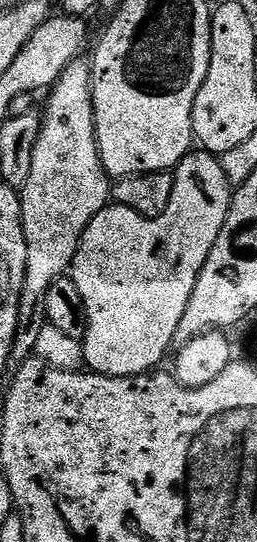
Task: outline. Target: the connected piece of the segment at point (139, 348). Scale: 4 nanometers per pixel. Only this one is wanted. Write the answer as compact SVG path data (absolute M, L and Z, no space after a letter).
M191 151L178 163L173 178L173 190L171 191L171 203L167 211L163 211L157 217L144 217L141 213L131 211L127 207L116 203L110 203L87 223L87 231L83 231L83 239L77 248L77 254L73 260L71 276L75 287L79 287L83 295L83 304L87 306L87 319L89 330L84 339L85 363L92 372L101 373L104 377L139 377L150 371L156 370L157 365L165 357L169 348L175 345L175 331L179 327L179 319L183 319L183 311L187 311L187 303L191 299L191 291L195 291L195 283L199 279L199 271L203 271L203 263L207 263L207 255L211 255L211 247L215 247L215 239L219 239L219 231L223 231L223 223L229 214L229 205L233 201L234 190L231 188L227 175L223 171L220 160L214 154L204 151Z

